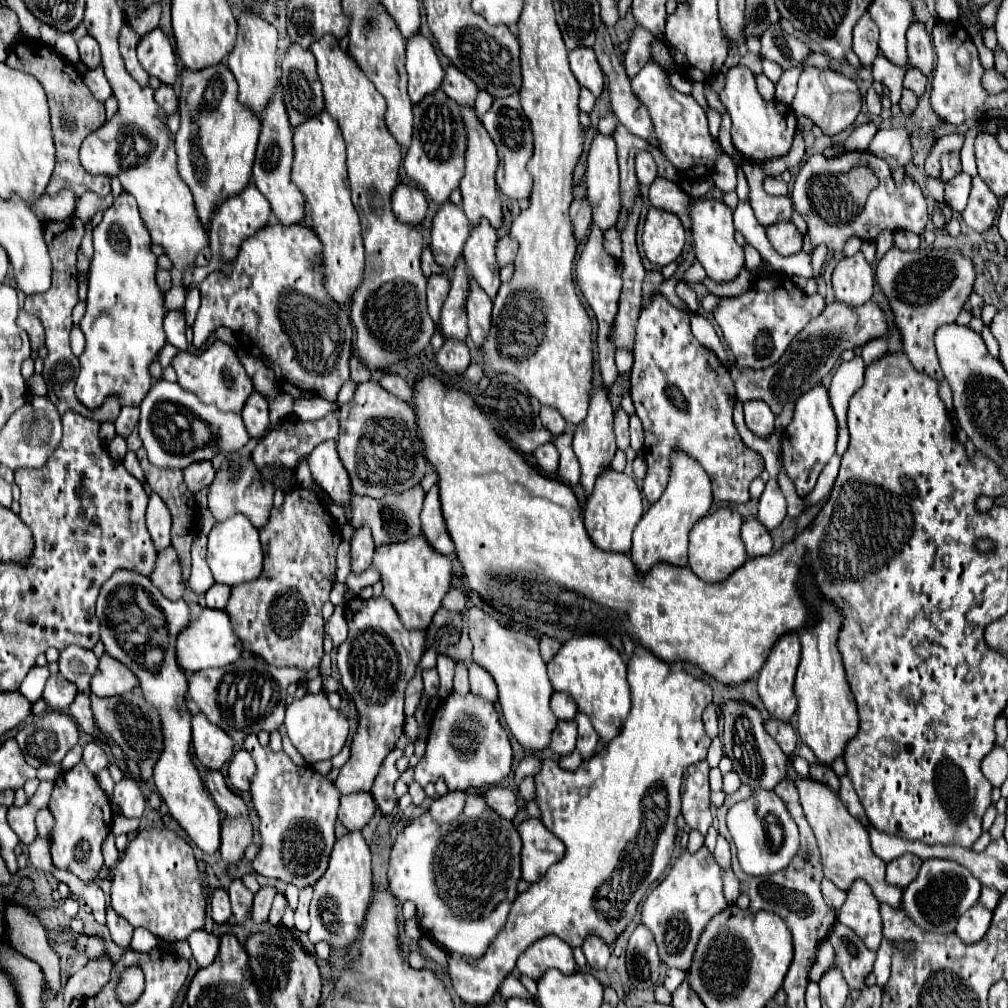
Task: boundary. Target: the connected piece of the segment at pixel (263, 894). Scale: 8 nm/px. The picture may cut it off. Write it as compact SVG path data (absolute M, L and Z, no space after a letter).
M260 888L258 890L258 894L254 898L254 908L252 908L252 920L256 924L262 924L262 922L268 920L274 896L276 896L276 892L272 888Z

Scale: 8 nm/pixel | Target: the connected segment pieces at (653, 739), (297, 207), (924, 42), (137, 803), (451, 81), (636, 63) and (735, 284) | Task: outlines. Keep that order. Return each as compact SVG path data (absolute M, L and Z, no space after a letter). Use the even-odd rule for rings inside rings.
M636 644L632 658L626 664L626 680L630 684L632 706L622 732L592 758L584 760L574 772L560 768L554 760L544 760L542 770L534 778L542 822L564 842L564 858L550 866L550 870L524 894L518 894L512 902L504 930L500 930L482 958L462 962L458 954L446 952L448 976L454 992L470 1006L486 1006L502 986L504 978L514 970L518 956L544 936L556 934L572 948L582 946L582 940L588 934L596 934L606 944L614 944L632 922L638 902L650 884L666 870L672 858L678 834L676 818L680 814L682 772L690 764L706 760L706 750L710 746L710 736L702 724L702 712L712 702L712 688L704 680L686 672L684 662L664 662L640 644Z
M280 92L274 96L274 100L264 110L260 124L262 124L262 132L260 132L258 152L256 152L256 162L254 162L254 176L252 176L254 184L268 198L268 202L272 206L272 214L278 218L280 224L284 224L284 226L300 224L306 216L306 210L304 210L306 202L304 202L304 196L300 194L298 186L294 186L290 180L290 168L292 168L292 158L294 158L292 126L288 122L288 114L286 114ZM272 124L280 124L280 130L272 128Z
M914 22L908 30L908 54L910 62L916 62L918 70L924 70L926 76L932 74L932 64L934 64L934 50L930 42L930 34L926 32L924 24Z
M130 776L122 778L116 786L114 786L114 796L112 796L118 804L120 804L120 812L124 816L134 816L140 818L144 812L144 794L138 788L138 782Z
M456 66L446 68L446 76L442 82L442 90L460 106L474 106L474 100L478 96L478 86L474 86Z
M640 28L640 36L632 36L630 48L628 48L626 54L624 54L624 68L626 68L626 72L628 72L630 78L634 78L636 72L638 72L642 66L646 66L648 62L656 62L656 64L660 64L662 68L666 66L666 64L658 62L658 60L654 58L654 54L652 54L652 44L654 44L654 40L656 40L656 36L652 36L650 30L644 30L644 28Z
M744 268L744 270L740 272L740 276L732 281L732 284L716 284L716 282L710 280L710 278L706 278L703 284L710 294L716 294L716 296L740 296L740 294L744 294L744 292L750 290L750 286L752 286L752 276L750 276L750 272Z

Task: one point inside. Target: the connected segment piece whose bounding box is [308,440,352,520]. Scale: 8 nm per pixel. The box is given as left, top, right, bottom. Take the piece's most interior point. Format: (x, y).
(327, 469)

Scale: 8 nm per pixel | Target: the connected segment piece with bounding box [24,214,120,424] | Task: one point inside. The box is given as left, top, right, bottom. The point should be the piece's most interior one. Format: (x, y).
(54, 307)

